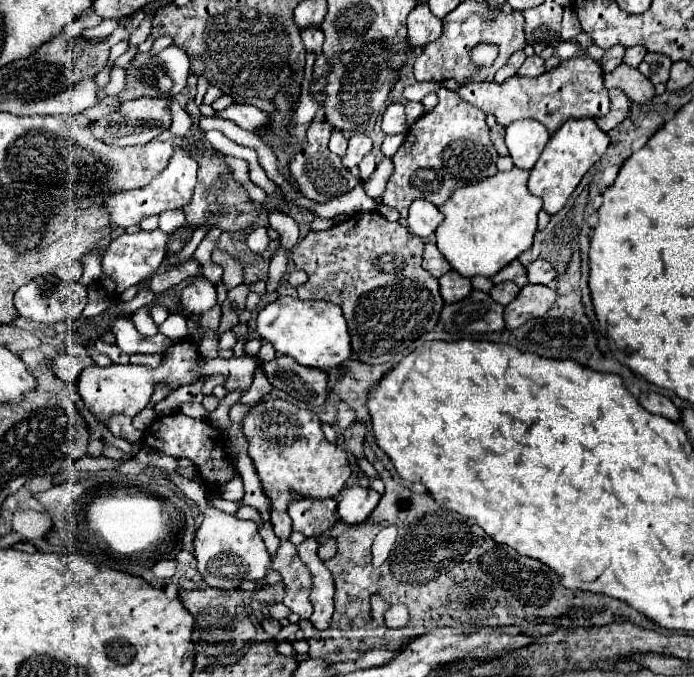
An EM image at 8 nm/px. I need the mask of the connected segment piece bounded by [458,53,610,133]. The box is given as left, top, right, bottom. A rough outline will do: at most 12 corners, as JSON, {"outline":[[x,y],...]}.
{"outline":[[574,55],[536,79],[466,83],[468,103],[500,125],[568,117],[610,109],[602,67]]}

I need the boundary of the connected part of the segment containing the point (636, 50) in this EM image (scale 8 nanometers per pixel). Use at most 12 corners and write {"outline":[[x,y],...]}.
{"outline":[[642,45],[628,47],[624,63],[638,67],[646,53]]}

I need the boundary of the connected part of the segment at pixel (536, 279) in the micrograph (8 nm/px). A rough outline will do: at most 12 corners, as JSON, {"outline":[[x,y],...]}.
{"outline":[[536,259],[528,267],[528,281],[550,285],[556,269],[546,259]]}

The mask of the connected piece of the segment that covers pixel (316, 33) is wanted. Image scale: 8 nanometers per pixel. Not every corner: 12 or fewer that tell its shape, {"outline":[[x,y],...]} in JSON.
{"outline":[[304,27],[306,51],[322,51],[324,33],[320,27]]}

